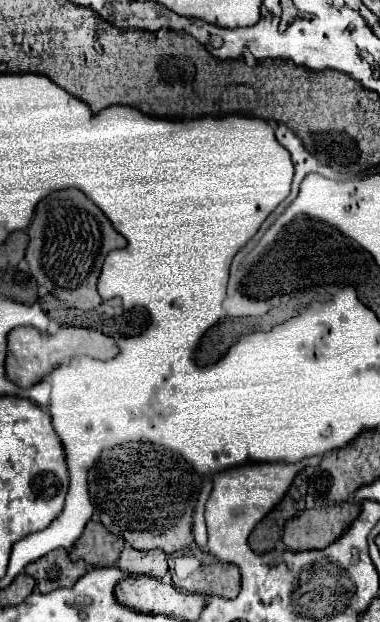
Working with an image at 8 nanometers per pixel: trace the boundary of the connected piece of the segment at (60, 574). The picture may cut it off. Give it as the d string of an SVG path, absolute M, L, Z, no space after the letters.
M56 548L40 560L34 560L34 564L28 564L26 574L36 580L40 592L52 592L76 584L76 580L86 574L86 562L72 562L64 548Z

